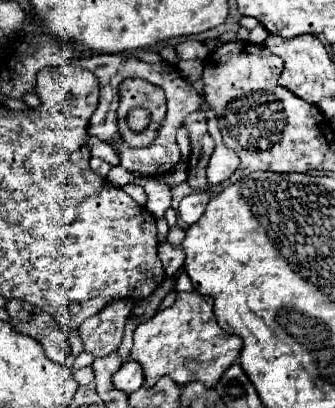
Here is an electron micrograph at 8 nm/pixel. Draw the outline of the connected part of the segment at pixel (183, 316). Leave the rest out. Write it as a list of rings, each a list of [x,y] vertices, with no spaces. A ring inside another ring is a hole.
[[[193,290],[179,292],[171,308],[155,314],[151,320],[141,322],[135,328],[131,358],[143,366],[147,388],[165,374],[171,376],[177,384],[199,380],[207,388],[213,388],[221,374],[239,358],[239,348],[239,336],[227,334],[215,322],[213,300]]]

